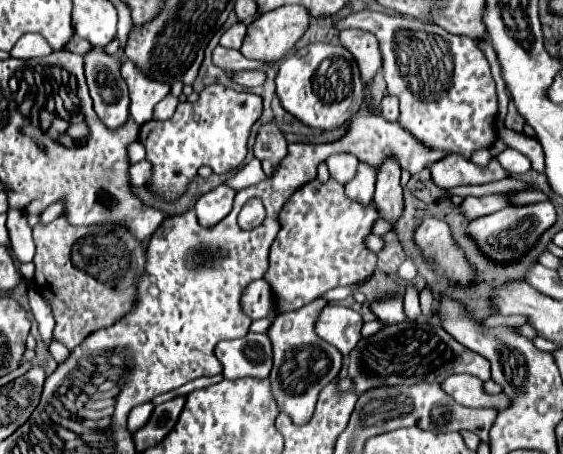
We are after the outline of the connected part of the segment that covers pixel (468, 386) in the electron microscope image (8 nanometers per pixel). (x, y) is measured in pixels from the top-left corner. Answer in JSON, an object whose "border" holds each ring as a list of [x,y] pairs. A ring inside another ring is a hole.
{"border":[[[455,374],[451,378],[447,378],[443,384],[441,384],[441,390],[449,396],[455,398],[455,402],[463,404],[463,406],[471,406],[471,408],[507,408],[509,406],[509,400],[503,396],[503,394],[497,394],[497,396],[489,396],[483,392],[483,382],[471,374]]]}

